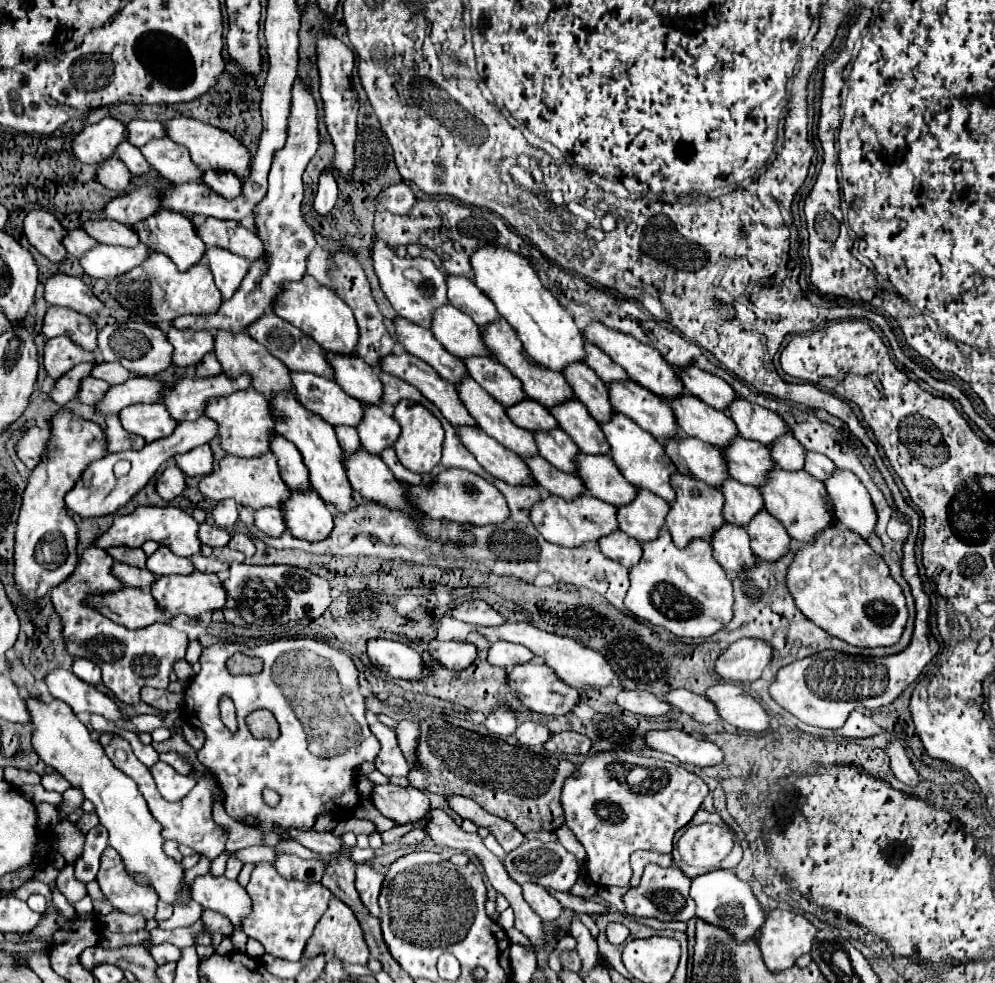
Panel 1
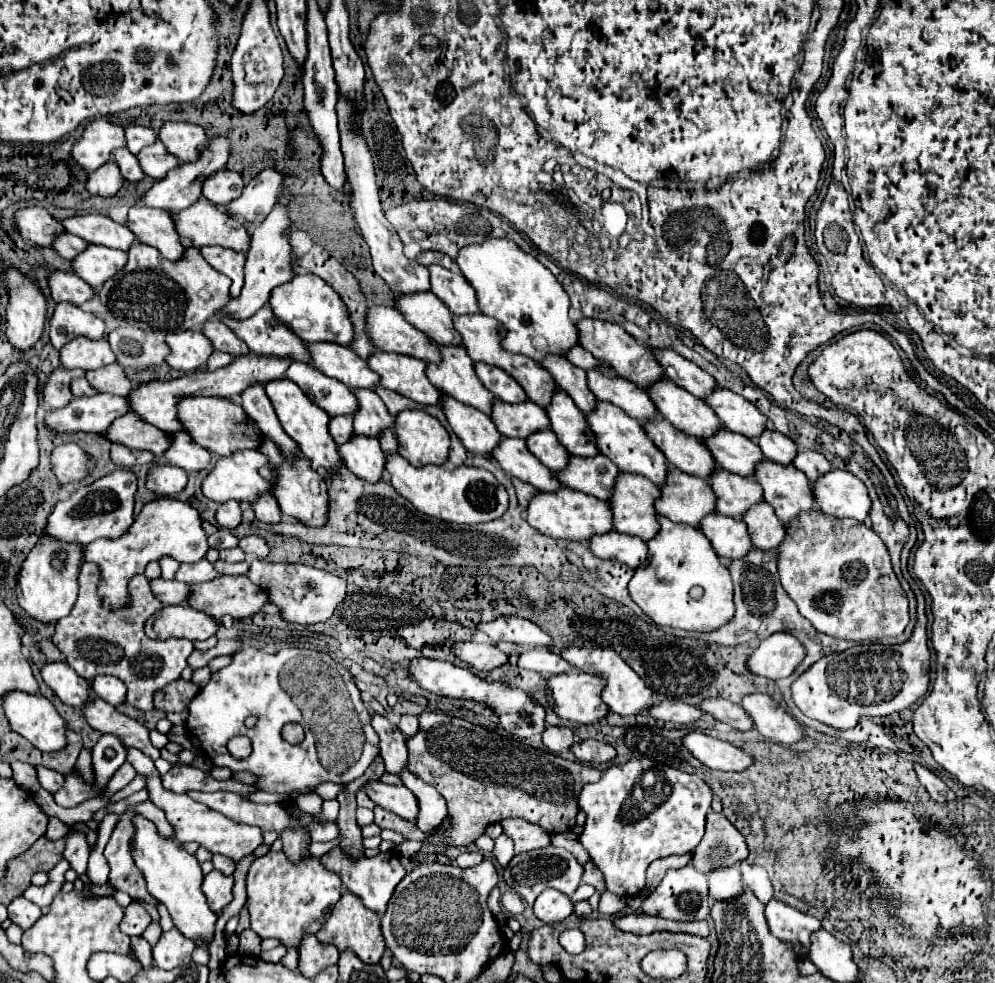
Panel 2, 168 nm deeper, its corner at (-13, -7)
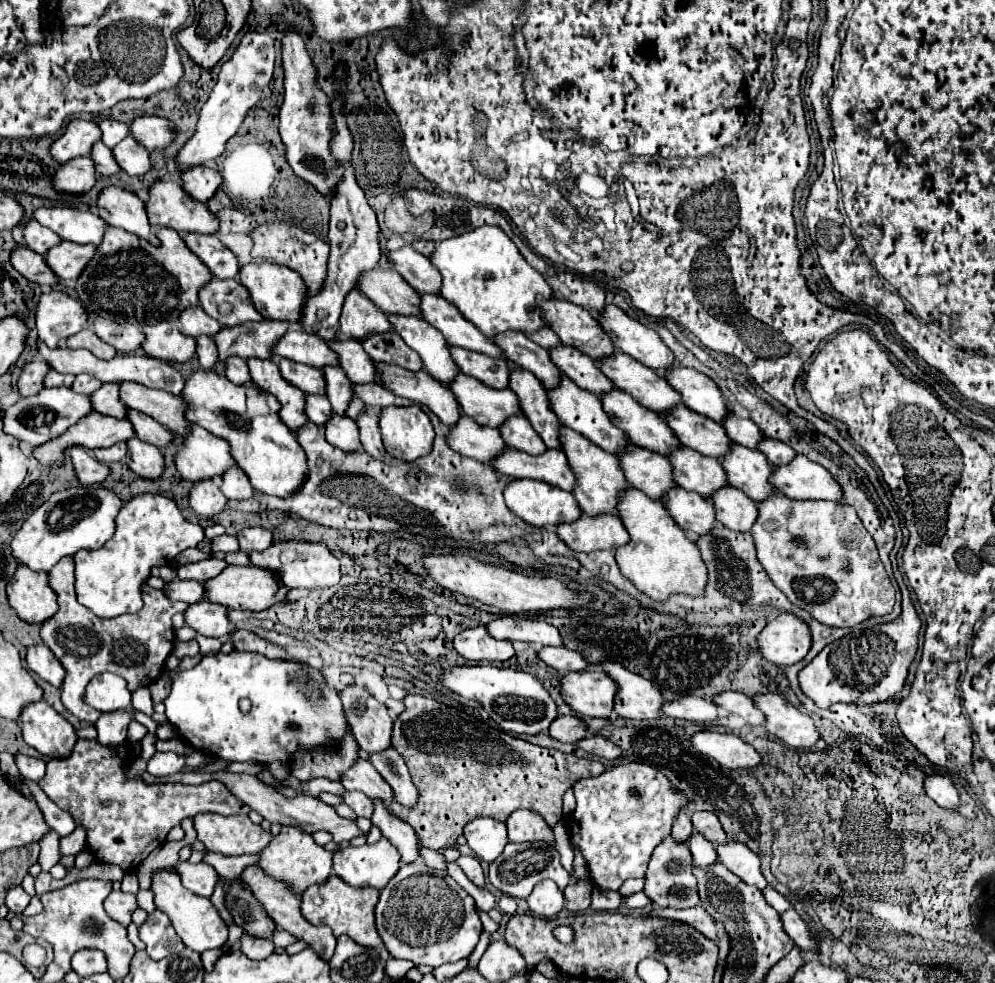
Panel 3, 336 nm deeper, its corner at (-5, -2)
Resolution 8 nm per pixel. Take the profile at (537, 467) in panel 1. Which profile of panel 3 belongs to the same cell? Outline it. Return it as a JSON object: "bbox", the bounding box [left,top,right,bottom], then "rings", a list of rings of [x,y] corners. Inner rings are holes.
{"bbox":[447,417,507,463],"rings":[[[461,417],[457,427],[447,433],[447,443],[461,455],[477,459],[481,463],[491,463],[501,453],[505,453],[507,445],[501,439],[499,429],[481,427],[469,417]]]}

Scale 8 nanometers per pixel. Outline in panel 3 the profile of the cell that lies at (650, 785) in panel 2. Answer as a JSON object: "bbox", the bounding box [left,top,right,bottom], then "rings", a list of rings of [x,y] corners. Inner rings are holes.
{"bbox":[569,763,689,891],"rings":[[[621,763],[613,765],[611,769],[603,771],[597,777],[581,779],[573,785],[577,807],[571,817],[569,833],[571,843],[577,845],[587,861],[587,869],[591,879],[601,889],[613,889],[619,891],[621,885],[631,877],[645,877],[647,863],[653,855],[653,849],[671,835],[671,827],[679,815],[679,811],[689,803],[689,797],[685,791],[681,791],[673,781],[661,773],[657,767],[647,763]]]}

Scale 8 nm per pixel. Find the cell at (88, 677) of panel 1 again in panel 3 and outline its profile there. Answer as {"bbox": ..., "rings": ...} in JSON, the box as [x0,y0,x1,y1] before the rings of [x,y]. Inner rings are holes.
{"bbox":[85,673,131,713],"rings":[[[103,673],[103,675],[95,675],[89,681],[85,691],[85,701],[101,713],[119,711],[131,705],[131,691],[127,689],[123,677]]]}

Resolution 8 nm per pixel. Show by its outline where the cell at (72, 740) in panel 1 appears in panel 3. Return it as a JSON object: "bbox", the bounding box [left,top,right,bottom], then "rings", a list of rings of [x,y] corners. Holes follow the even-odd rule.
{"bbox":[151,867,227,953],"rings":[[[175,867],[153,871],[151,891],[155,895],[157,909],[161,909],[161,911],[165,911],[169,915],[169,919],[171,919],[177,935],[185,943],[185,947],[189,947],[189,949],[193,949],[197,953],[203,953],[207,949],[215,949],[215,947],[225,945],[225,941],[227,941],[227,925],[219,917],[217,909],[213,907],[213,903],[209,899],[197,897],[195,893],[185,889],[183,883],[181,883],[181,875],[177,873]]]}

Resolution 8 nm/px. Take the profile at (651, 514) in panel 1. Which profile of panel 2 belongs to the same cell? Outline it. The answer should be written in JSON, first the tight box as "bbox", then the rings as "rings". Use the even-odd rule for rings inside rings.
{"bbox":[609,474,659,540],"rings":[[[617,474],[613,494],[609,496],[609,506],[613,510],[613,530],[639,536],[649,540],[659,532],[659,522],[655,518],[653,502],[659,490],[649,478],[641,474]]]}

